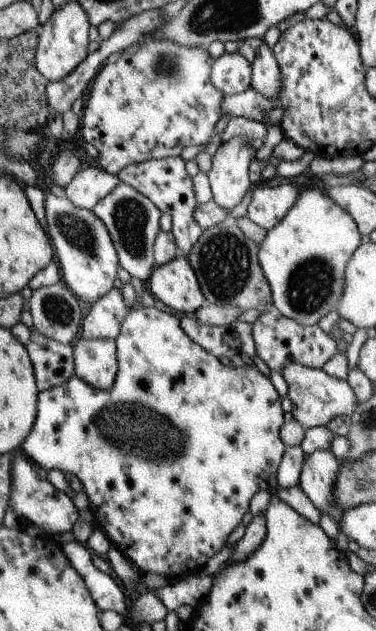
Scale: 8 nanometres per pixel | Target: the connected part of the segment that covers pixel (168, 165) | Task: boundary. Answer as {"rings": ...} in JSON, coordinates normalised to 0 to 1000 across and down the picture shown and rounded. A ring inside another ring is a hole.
{"rings":[[[444,249],[431,252],[402,252],[399,255],[372,257],[372,260],[346,260],[309,276],[319,290],[330,290],[346,298],[394,314],[426,338],[447,338],[457,347],[457,377],[468,387],[476,406],[495,409],[505,393],[540,368],[516,345],[511,336],[521,330],[521,314],[511,304],[511,288],[505,279],[489,266],[492,257],[476,249]]]}

